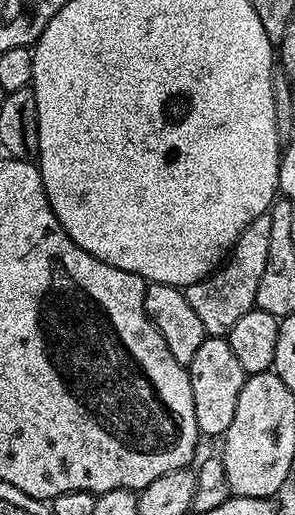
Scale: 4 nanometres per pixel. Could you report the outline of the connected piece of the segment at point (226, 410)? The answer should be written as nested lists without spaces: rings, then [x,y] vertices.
[[[205,337],[198,353],[194,353],[194,361],[186,366],[190,377],[190,393],[194,393],[194,417],[198,421],[201,436],[224,436],[230,429],[230,421],[234,421],[238,393],[242,393],[246,378],[242,365],[238,365],[238,357],[234,357],[234,349],[230,349],[227,338]]]

